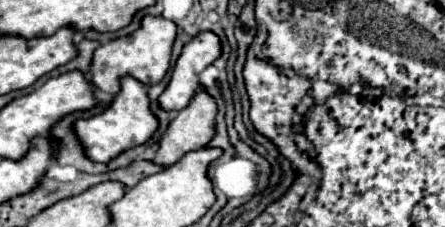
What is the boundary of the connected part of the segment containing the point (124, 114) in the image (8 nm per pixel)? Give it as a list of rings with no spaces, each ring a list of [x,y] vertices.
[[[129,76],[121,78],[121,92],[117,94],[117,98],[109,104],[109,108],[105,112],[101,112],[93,118],[75,122],[75,132],[79,134],[79,138],[87,150],[87,156],[91,156],[91,160],[95,160],[95,162],[111,162],[121,152],[149,142],[153,138],[153,134],[157,132],[157,128],[159,128],[159,120],[151,112],[147,86]]]

